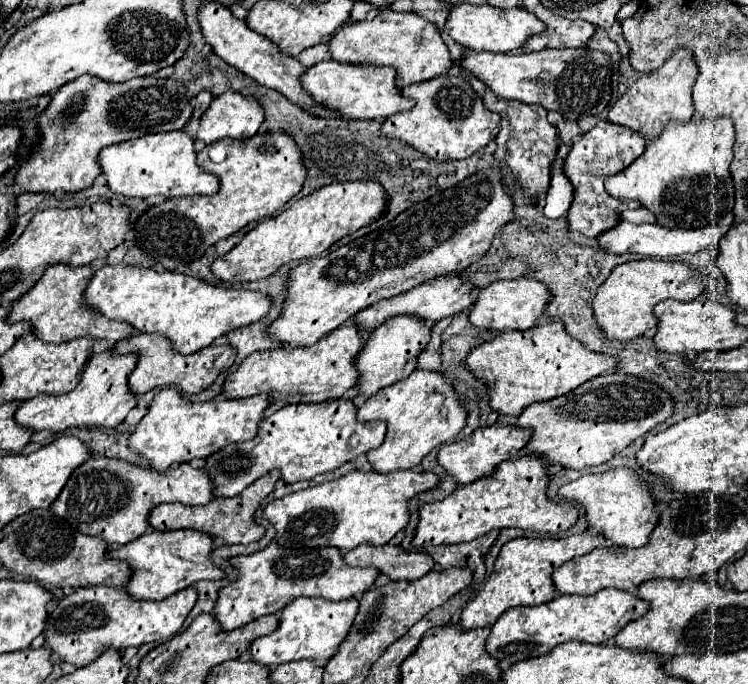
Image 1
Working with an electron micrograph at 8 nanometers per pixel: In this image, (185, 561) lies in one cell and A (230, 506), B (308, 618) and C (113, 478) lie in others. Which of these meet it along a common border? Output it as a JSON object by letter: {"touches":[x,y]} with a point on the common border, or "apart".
{"A":{"touches":[187,528]},"B":"apart","C":{"touches":[131,540]}}

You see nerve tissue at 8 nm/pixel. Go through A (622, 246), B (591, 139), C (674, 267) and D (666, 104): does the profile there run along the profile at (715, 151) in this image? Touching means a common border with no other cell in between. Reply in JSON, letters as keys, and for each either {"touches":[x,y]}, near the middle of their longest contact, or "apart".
{"A":{"touches":[685,228]},"B":{"touches":[622,170]},"C":"apart","D":{"touches":[667,124]}}

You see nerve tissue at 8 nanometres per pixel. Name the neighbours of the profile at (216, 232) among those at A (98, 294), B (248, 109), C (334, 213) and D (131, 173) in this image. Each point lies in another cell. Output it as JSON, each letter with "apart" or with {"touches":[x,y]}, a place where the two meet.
{"A":{"touches":[174,271]},"B":{"touches":[233,138]},"C":{"touches":[272,214]},"D":{"touches":[201,194]}}

